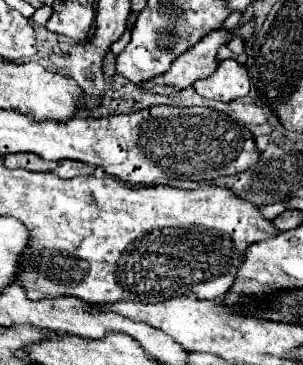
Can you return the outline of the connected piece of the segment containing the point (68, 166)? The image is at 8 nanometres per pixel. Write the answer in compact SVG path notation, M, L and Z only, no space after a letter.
M63 161L55 175L61 177L61 179L73 179L73 177L79 177L79 175L93 175L95 167L93 165L85 165L81 161Z

